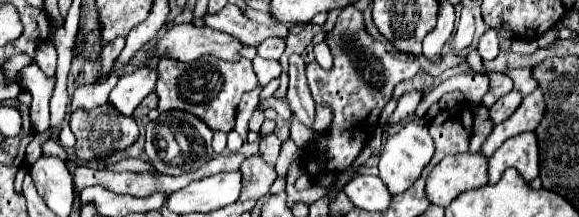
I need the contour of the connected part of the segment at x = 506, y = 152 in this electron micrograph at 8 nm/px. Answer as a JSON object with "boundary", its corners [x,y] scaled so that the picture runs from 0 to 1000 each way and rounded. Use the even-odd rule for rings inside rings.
{"boundary":[[[922,604],[881,631],[877,650],[867,659],[867,677],[846,724],[843,843],[857,843],[877,770],[891,770],[912,843],[929,816],[933,714],[929,714],[929,631]]]}

